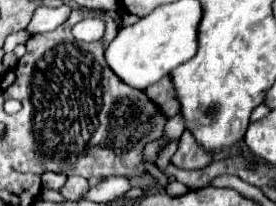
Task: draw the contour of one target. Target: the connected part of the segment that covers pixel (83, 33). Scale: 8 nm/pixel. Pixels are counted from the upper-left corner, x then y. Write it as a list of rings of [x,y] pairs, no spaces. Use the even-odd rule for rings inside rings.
[[[86,18],[86,20],[80,20],[74,28],[74,38],[76,40],[82,40],[82,42],[96,42],[102,38],[104,34],[104,24],[102,20],[98,18]]]

